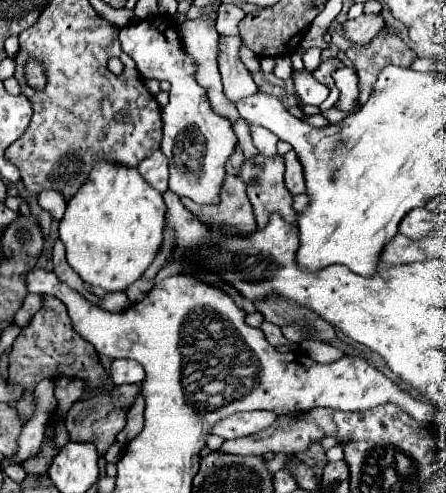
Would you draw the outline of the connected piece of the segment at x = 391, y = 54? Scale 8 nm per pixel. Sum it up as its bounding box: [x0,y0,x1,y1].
[347,35,415,105]

